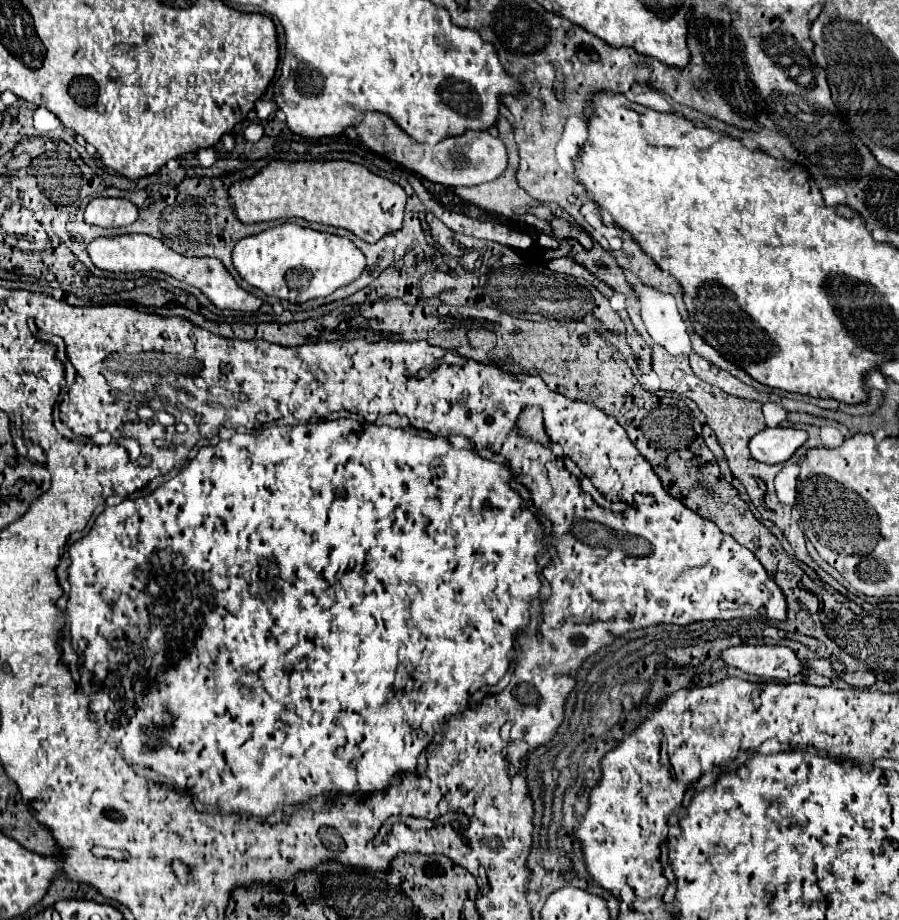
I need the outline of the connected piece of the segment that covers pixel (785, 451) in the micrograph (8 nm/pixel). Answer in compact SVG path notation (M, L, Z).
M766 428L750 440L750 452L754 460L764 464L786 462L804 442L808 434L796 428Z

